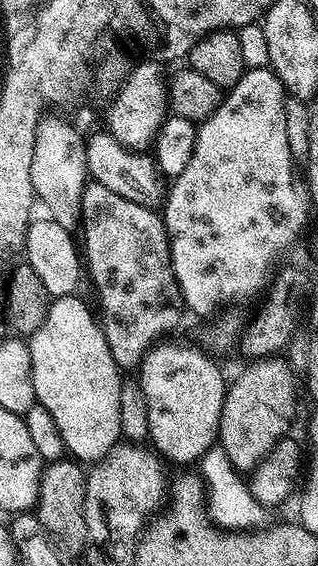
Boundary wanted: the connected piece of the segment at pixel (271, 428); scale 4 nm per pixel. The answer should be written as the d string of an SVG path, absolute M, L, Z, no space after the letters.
M269 356L251 361L238 374L238 379L229 383L226 399L220 412L217 441L224 448L228 460L239 472L253 471L265 458L268 451L282 438L287 437L290 421L294 418L294 409L298 406L298 386L294 383L296 371L282 356Z

